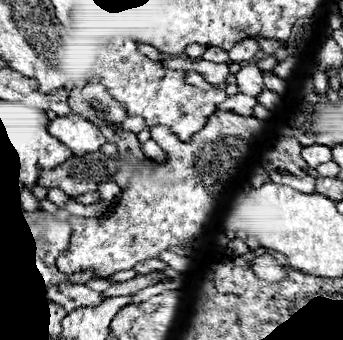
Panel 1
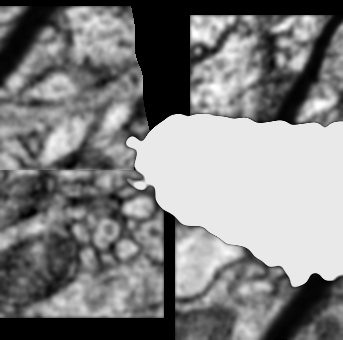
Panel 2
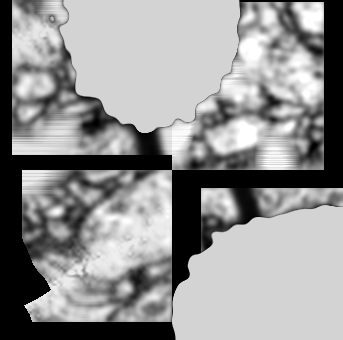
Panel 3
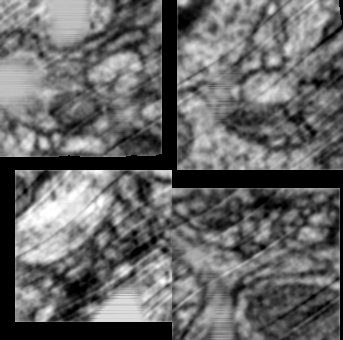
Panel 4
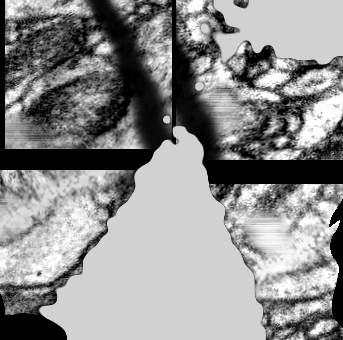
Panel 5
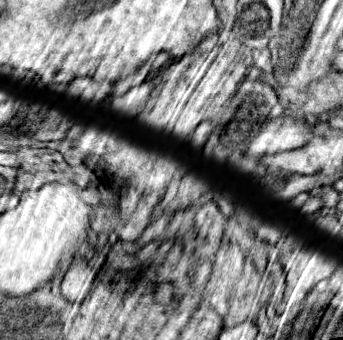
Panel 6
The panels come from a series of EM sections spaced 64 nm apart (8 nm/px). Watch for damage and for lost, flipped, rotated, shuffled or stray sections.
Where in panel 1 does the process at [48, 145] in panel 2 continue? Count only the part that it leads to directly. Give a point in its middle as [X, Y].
[93, 327]

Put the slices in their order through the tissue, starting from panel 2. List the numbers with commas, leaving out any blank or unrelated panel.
2, 5, 6, 1, 3, 4

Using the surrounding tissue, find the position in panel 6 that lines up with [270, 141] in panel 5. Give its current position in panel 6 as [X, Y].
[265, 310]

